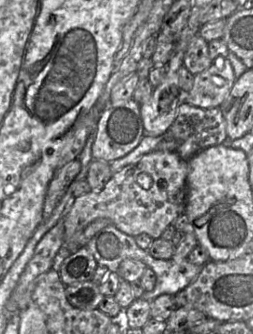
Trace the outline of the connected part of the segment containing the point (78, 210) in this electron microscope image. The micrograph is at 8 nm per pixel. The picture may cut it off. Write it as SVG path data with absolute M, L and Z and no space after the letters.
M153 151L137 162L128 164L114 173L100 190L90 190L72 202L63 217L64 241L73 238L91 222L107 218L111 224L130 236L147 234L160 238L164 230L181 214L186 206L187 161L176 151Z

